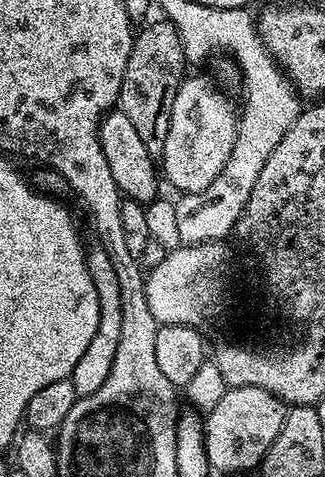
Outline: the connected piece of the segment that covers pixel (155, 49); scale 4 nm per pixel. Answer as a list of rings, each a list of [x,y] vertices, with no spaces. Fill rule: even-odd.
[[[158,18],[154,24],[148,24],[133,37],[131,58],[127,58],[127,70],[123,70],[119,111],[127,114],[135,126],[143,146],[147,146],[147,154],[159,158],[163,154],[163,146],[167,146],[171,102],[175,102],[175,94],[187,75],[187,61],[183,42],[179,42],[179,30],[175,30],[170,20]]]

